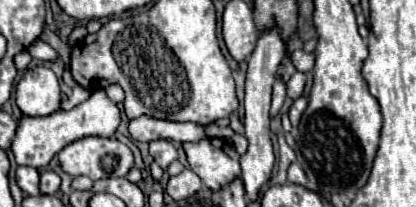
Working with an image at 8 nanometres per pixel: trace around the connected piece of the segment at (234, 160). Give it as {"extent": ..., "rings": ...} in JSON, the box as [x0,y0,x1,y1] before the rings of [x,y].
{"extent":[184,137,240,191],"rings":[[[204,137],[198,143],[184,145],[190,169],[202,179],[202,183],[216,191],[240,177],[240,155],[224,139]]]}

